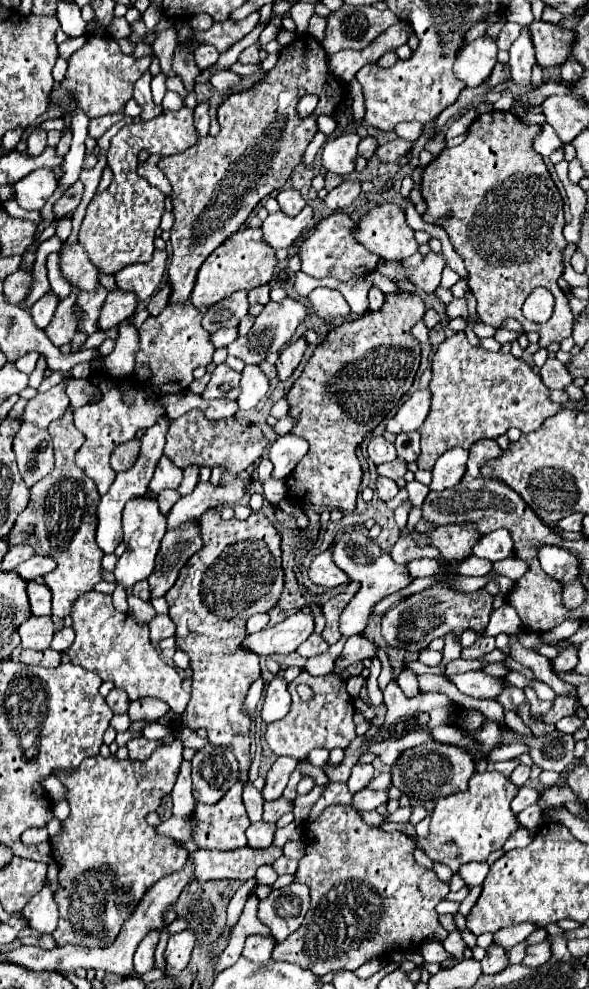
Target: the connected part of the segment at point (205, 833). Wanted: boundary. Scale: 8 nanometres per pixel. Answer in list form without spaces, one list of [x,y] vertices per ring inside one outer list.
[[[238,781],[216,805],[196,805],[194,815],[192,815],[192,823],[196,825],[194,841],[202,849],[226,851],[226,849],[238,849],[246,845],[246,829],[250,827],[250,819],[246,815],[240,795],[242,795],[242,783]]]

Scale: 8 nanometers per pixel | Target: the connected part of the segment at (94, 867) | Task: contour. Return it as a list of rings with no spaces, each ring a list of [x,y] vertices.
[[[174,739],[172,745],[158,747],[142,763],[94,755],[84,759],[78,771],[58,775],[70,803],[70,817],[62,821],[62,831],[50,839],[54,861],[60,867],[60,889],[54,895],[60,921],[52,933],[58,947],[68,943],[108,947],[148,887],[186,863],[188,851],[146,823],[146,815],[158,809],[176,783],[182,749],[180,739]]]

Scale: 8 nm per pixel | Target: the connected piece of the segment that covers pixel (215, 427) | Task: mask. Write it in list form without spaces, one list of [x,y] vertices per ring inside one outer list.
[[[192,409],[186,415],[170,421],[164,455],[182,469],[190,465],[202,465],[210,469],[218,465],[226,465],[228,473],[240,475],[250,463],[256,463],[262,457],[268,443],[270,441],[264,437],[260,427],[254,423],[248,423],[244,417],[210,421],[202,415],[202,411]]]

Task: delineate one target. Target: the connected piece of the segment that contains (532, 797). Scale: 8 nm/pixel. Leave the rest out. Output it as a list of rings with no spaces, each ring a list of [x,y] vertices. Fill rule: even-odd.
[[[520,787],[518,795],[512,799],[512,811],[518,815],[522,809],[526,809],[528,805],[534,805],[538,801],[538,791],[530,789],[530,787]]]

